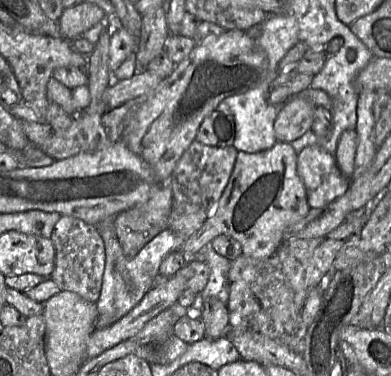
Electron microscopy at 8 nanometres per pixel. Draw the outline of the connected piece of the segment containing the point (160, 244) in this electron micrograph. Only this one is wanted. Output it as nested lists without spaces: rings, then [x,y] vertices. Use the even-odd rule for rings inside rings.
[[[112,226],[108,230],[102,230],[101,234],[105,243],[105,269],[101,293],[96,305],[101,317],[111,317],[112,322],[115,322],[130,312],[152,288],[152,280],[158,274],[162,259],[167,254],[179,250],[185,239],[166,228],[149,241],[133,258],[127,259]],[[116,262],[117,270],[115,270],[114,279],[112,270]]]

